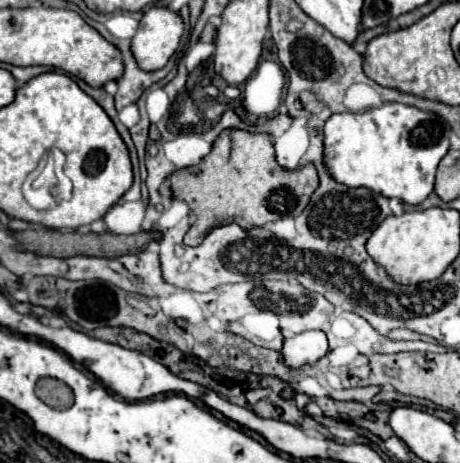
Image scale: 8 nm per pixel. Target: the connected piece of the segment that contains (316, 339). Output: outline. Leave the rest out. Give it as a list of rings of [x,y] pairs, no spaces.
[[[306,331],[294,337],[286,337],[282,343],[282,361],[284,365],[298,369],[304,365],[316,363],[328,353],[328,341],[322,331]]]

